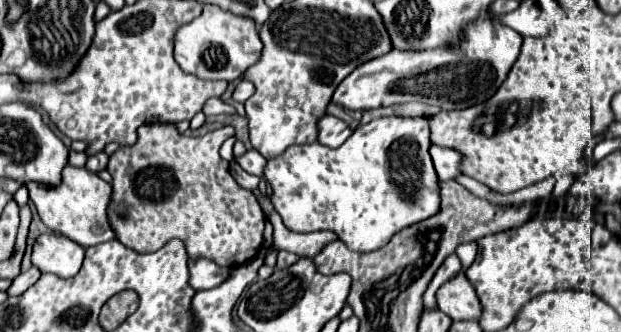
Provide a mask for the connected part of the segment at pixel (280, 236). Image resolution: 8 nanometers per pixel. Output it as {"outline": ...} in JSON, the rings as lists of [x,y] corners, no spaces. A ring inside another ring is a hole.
{"outline":[[[273,208],[273,212],[265,212],[265,214],[267,214],[267,218],[273,224],[273,230],[275,230],[273,236],[275,236],[275,248],[277,250],[285,248],[285,250],[295,252],[299,256],[313,258],[323,244],[329,244],[329,242],[333,242],[337,238],[337,234],[331,232],[331,230],[319,230],[319,232],[309,232],[309,234],[295,234],[295,232],[285,228],[285,224],[281,222],[281,216],[277,214],[275,208]]]}

